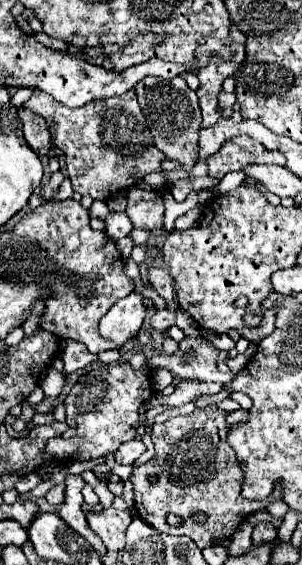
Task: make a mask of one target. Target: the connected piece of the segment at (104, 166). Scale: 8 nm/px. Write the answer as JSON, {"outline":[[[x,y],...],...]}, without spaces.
{"outline":[[[34,90],[32,98],[24,106],[32,108],[36,114],[46,118],[46,122],[50,122],[54,146],[64,154],[72,188],[82,196],[90,196],[92,200],[108,200],[142,182],[146,174],[160,170],[164,154],[160,154],[152,142],[152,134],[134,90],[74,110],[60,106],[60,102],[52,96]]]}

